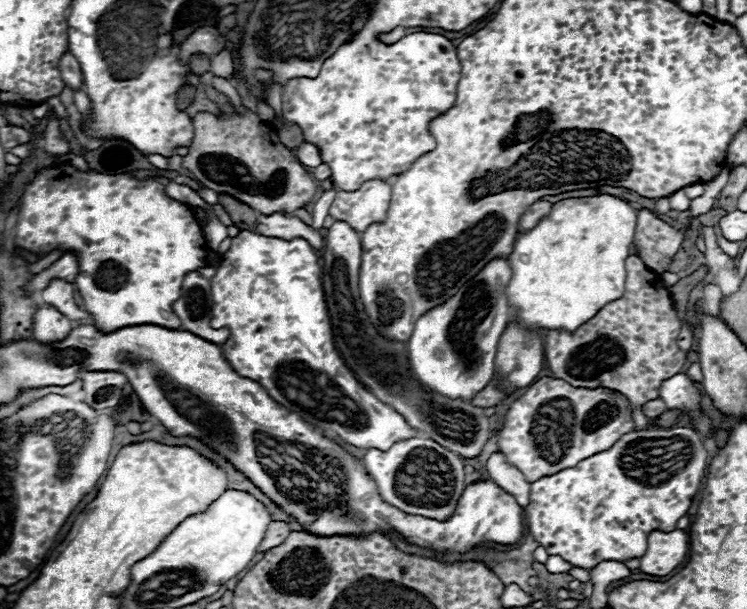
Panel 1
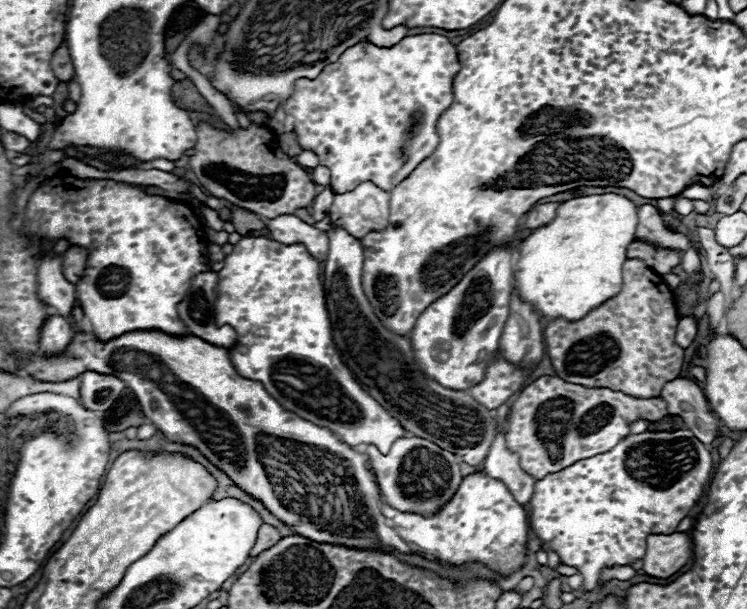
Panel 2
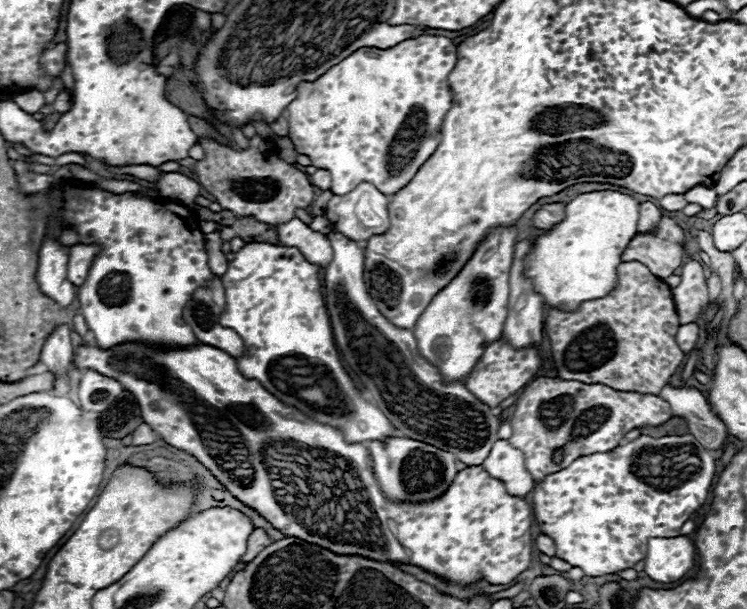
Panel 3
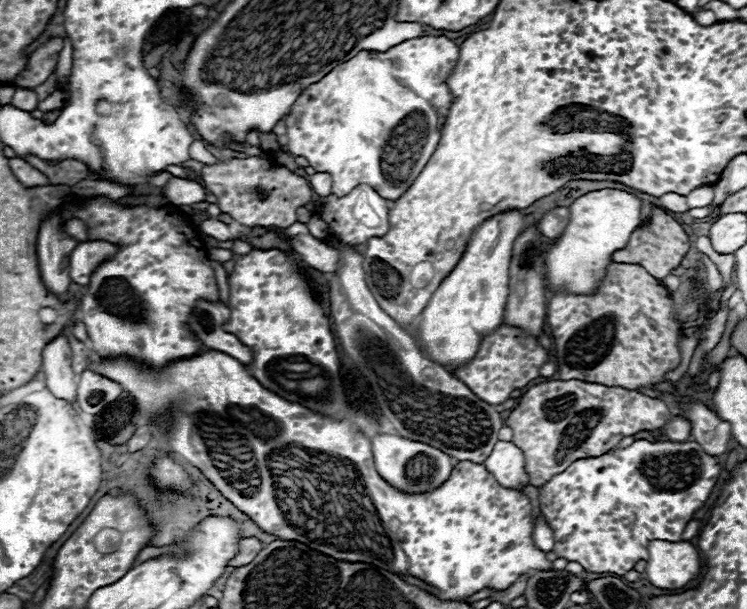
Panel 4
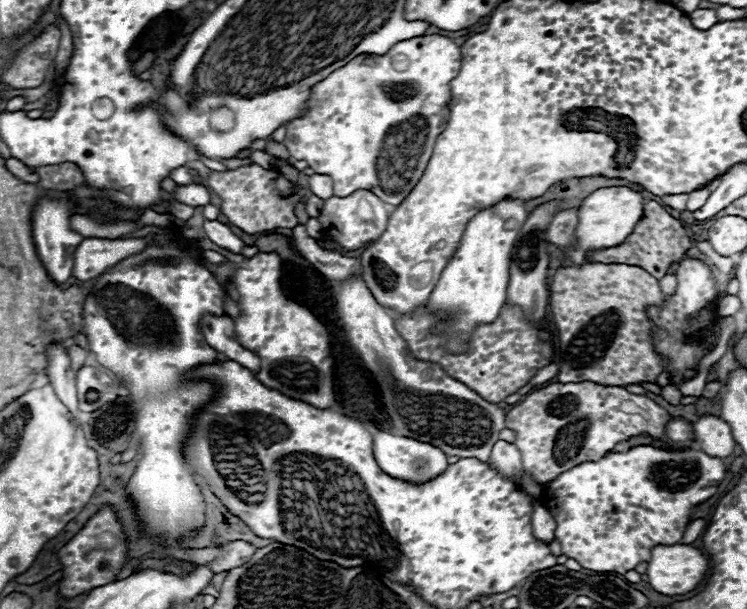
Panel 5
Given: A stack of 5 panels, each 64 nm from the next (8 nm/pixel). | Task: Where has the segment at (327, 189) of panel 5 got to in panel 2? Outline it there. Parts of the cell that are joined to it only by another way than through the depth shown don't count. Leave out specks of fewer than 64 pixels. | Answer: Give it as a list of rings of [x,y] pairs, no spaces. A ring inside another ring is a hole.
[[[316,166],[312,170],[312,180],[316,184],[322,184],[322,186],[328,186],[330,184],[330,170],[326,166]]]

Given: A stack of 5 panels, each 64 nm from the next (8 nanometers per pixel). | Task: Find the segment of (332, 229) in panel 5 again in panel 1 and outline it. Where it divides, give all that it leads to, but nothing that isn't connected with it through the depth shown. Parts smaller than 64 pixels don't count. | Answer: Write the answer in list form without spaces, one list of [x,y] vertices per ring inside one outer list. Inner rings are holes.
[[[372,178],[358,190],[338,190],[330,206],[334,220],[346,220],[356,232],[364,232],[370,224],[386,218],[390,202],[390,182]]]

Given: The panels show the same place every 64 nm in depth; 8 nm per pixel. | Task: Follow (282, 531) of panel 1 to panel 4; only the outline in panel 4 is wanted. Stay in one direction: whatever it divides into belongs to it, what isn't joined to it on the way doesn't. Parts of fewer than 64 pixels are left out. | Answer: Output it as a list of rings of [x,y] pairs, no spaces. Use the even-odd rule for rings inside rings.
[[[256,536],[244,538],[244,540],[240,542],[240,554],[238,554],[234,560],[230,560],[230,566],[238,568],[238,566],[250,564],[250,560],[254,560],[254,556],[256,556],[262,548],[264,548],[264,544],[262,544]]]

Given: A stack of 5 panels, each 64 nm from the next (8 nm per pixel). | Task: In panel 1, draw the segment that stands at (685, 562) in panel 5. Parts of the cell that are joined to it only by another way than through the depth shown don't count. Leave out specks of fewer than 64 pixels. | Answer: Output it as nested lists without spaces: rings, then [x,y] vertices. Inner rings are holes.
[[[654,530],[648,536],[648,548],[640,556],[640,570],[652,576],[670,574],[688,554],[688,534],[684,530]]]

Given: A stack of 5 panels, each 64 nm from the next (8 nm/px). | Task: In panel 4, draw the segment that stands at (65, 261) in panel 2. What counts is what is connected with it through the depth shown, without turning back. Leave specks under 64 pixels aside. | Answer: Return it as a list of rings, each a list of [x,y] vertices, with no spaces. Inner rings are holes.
[[[94,240],[94,242],[80,242],[74,252],[70,254],[70,280],[76,284],[88,284],[94,268],[114,256],[118,248],[110,242]]]

